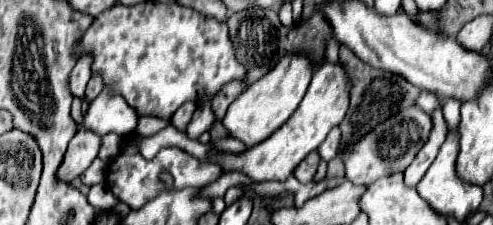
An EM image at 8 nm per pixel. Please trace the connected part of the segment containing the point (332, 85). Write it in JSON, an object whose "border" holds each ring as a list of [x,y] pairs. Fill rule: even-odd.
{"border":[[[325,62],[311,78],[311,84],[301,100],[301,104],[297,106],[297,112],[277,130],[271,134],[271,138],[263,140],[261,144],[247,148],[245,152],[223,152],[223,150],[215,150],[213,144],[201,144],[199,140],[191,140],[187,136],[183,136],[183,132],[179,132],[175,126],[167,126],[163,130],[159,130],[157,134],[149,136],[149,138],[139,138],[139,146],[141,146],[141,154],[145,158],[153,158],[161,148],[165,146],[177,146],[183,148],[185,152],[189,152],[191,156],[195,156],[201,162],[213,162],[219,164],[225,172],[241,172],[245,176],[249,176],[253,182],[269,182],[269,180],[277,180],[277,182],[285,182],[293,170],[297,168],[297,164],[313,150],[317,150],[323,140],[327,138],[329,130],[333,126],[337,126],[347,108],[349,108],[349,78],[343,70],[343,66],[335,66],[331,62]]]}

